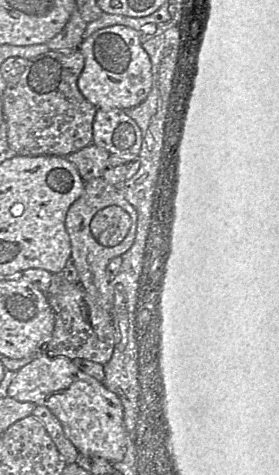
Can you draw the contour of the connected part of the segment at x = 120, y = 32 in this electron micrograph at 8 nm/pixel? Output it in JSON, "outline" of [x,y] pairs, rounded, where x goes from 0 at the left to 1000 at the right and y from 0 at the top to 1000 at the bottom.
{"outline":[[[405,53],[366,59],[305,80],[283,97],[297,114],[301,143],[276,168],[294,200],[351,229],[462,229],[509,217],[545,183],[545,139],[530,112],[509,99],[509,74],[484,61]]]}

